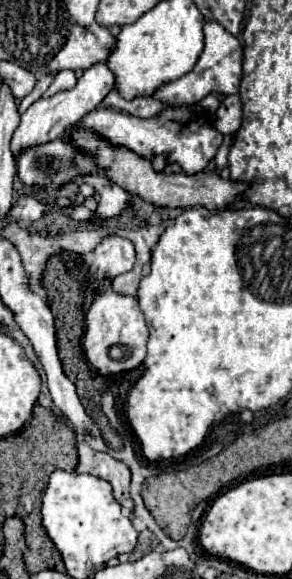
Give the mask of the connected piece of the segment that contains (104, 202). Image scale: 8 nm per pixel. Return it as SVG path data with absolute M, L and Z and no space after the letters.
M84 174L82 182L94 186L96 192L100 194L98 208L94 210L94 218L98 218L98 220L118 216L126 208L126 204L130 202L130 198L132 198L130 192L126 192L118 184L110 182L104 174Z

